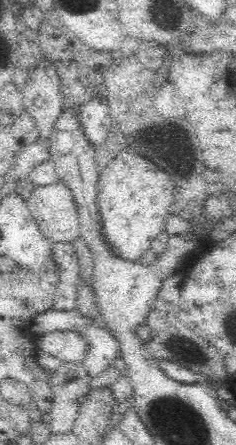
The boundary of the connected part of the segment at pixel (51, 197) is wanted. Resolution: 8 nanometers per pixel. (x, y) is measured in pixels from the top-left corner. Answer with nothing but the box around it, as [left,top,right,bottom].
[26,179,81,244]

